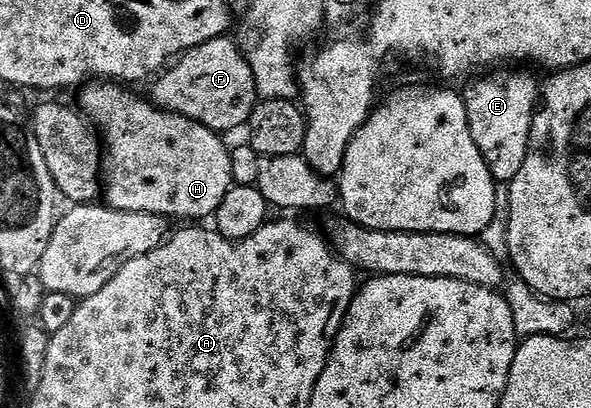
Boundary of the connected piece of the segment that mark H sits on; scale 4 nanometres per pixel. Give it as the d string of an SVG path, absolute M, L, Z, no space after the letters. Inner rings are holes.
M104 83L89 84L83 90L79 105L89 118L97 117L100 121L124 117L124 125L108 125L104 133L102 129L103 140L104 137L108 140L108 161L112 164L107 204L127 213L173 217L180 221L176 223L200 223L203 217L215 215L233 187L230 149L224 146L225 138L205 125L157 109L147 100L128 105L127 99L116 89L119 88Z

